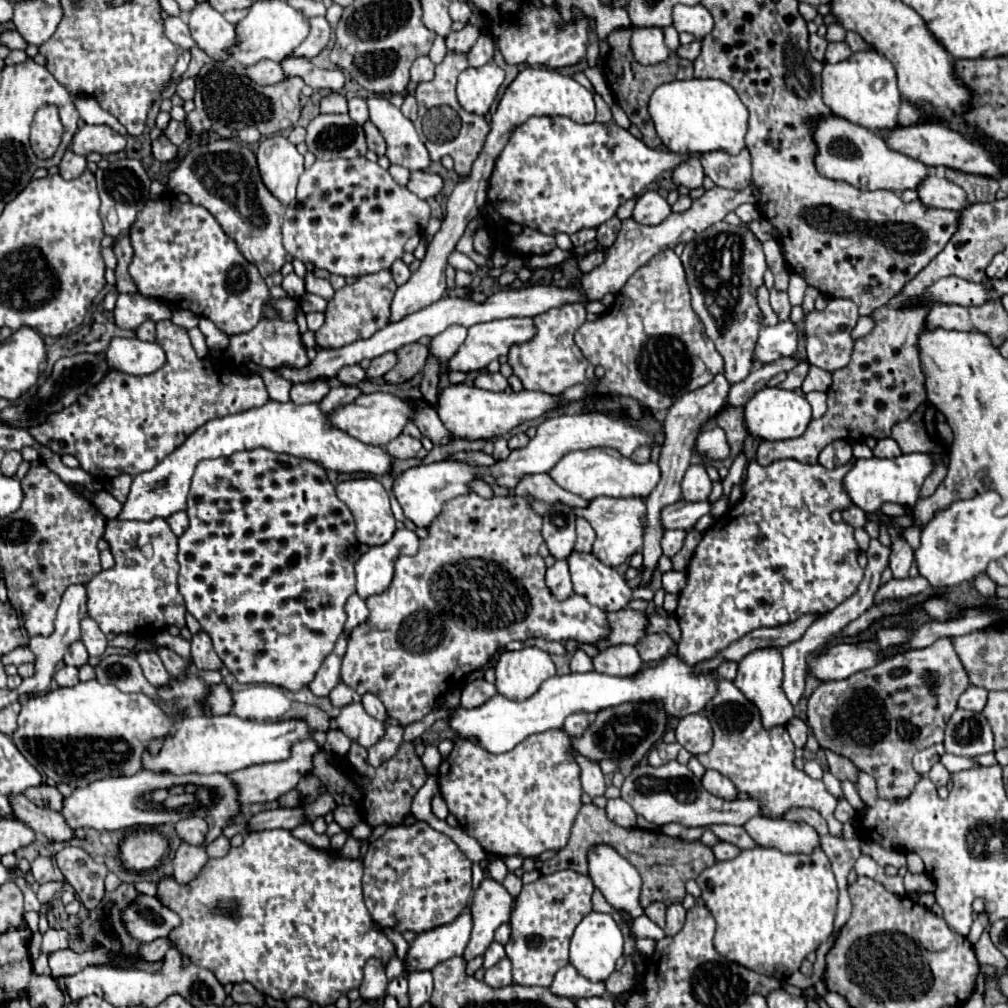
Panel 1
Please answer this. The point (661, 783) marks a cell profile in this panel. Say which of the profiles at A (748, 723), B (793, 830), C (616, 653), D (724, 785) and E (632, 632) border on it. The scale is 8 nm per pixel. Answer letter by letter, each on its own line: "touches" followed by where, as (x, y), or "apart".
A: touches (759, 801)
B: touches (751, 818)
C: apart
D: touches (715, 795)
E: apart

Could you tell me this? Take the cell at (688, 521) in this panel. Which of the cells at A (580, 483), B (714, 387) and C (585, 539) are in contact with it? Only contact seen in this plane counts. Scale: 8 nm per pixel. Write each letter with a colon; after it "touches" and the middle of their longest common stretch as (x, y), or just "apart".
A: apart
B: touches (661, 512)
C: apart

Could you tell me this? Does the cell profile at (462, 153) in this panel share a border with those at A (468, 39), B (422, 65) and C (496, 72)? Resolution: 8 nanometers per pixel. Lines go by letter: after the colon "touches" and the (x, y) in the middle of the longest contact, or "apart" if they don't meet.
A: touches (458, 51)
B: touches (430, 79)
C: touches (457, 98)

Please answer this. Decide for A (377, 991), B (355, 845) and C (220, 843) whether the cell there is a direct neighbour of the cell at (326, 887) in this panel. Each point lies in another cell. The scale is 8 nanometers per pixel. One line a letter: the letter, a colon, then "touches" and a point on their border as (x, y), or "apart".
A: touches (364, 967)
B: touches (346, 857)
C: touches (221, 856)

